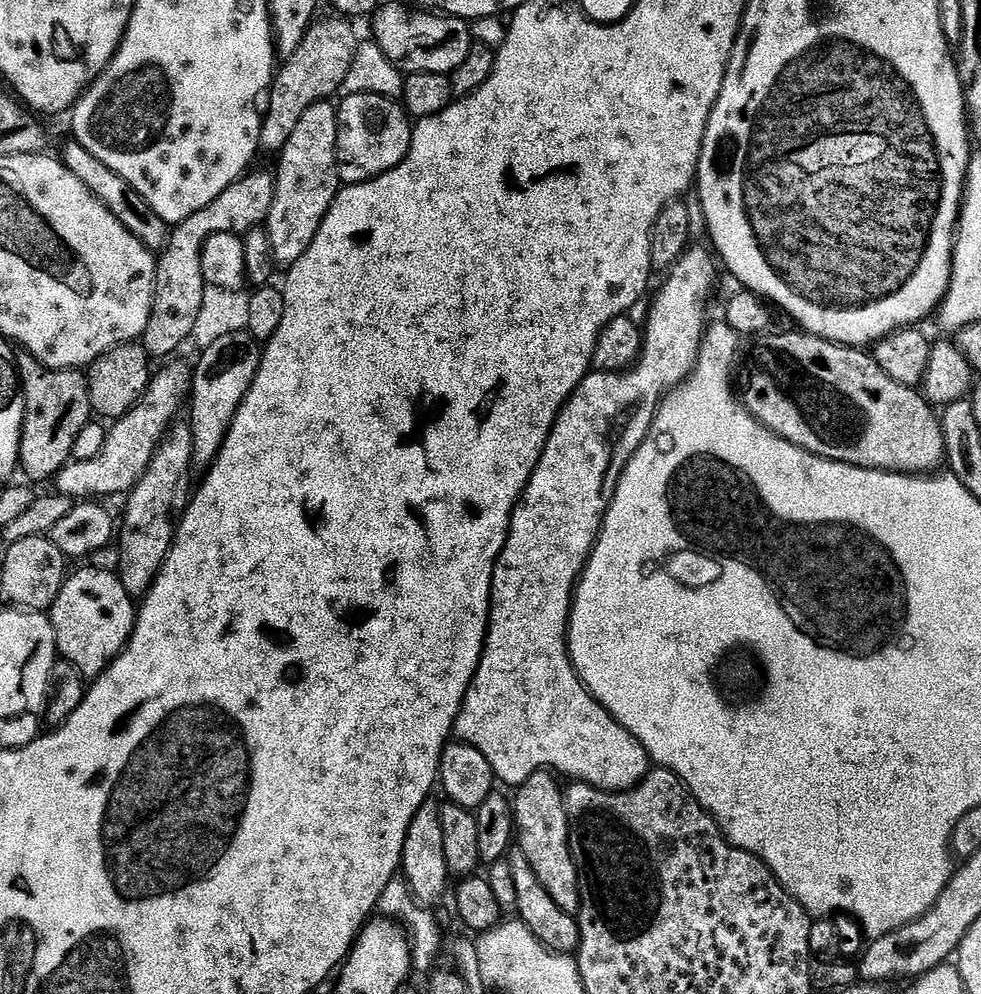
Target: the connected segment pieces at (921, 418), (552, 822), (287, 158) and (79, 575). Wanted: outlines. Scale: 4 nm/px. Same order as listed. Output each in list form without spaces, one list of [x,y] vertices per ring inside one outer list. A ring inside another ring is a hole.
[[[803,330],[795,331],[784,332],[781,336],[765,335],[752,356],[752,365],[748,368],[748,389],[745,390],[744,396],[742,392],[742,403],[760,423],[765,424],[782,439],[805,448],[807,452],[824,460],[853,464],[855,468],[878,468],[881,472],[905,474],[932,474],[939,469],[936,467],[940,463],[945,463],[944,425],[941,417],[932,413],[933,405],[915,387],[899,384],[880,368],[877,359],[869,353],[868,357],[864,353],[867,351],[859,347],[833,344],[821,336],[810,336]],[[808,372],[816,372],[817,381],[808,376]],[[828,372],[836,372],[832,376],[833,382],[836,383],[836,400],[828,396],[826,389],[820,388],[820,384],[827,382]],[[835,404],[836,416],[828,416],[828,408],[834,407]]]
[[[541,770],[535,772],[524,784],[519,785],[516,796],[516,806],[514,805],[514,823],[515,831],[518,833],[518,842],[520,838],[520,848],[524,851],[527,867],[532,869],[532,872],[538,878],[538,882],[542,882],[542,886],[546,890],[546,894],[550,894],[550,898],[554,898],[554,902],[558,902],[558,906],[562,906],[562,910],[576,914],[580,908],[580,872],[576,869],[576,860],[572,857],[572,824],[568,821],[568,804],[564,801],[564,792],[560,789],[560,784],[555,780],[557,777],[551,771]]]
[[[332,102],[310,106],[298,122],[298,130],[290,134],[279,153],[280,165],[274,168],[276,197],[268,213],[266,231],[272,243],[277,265],[291,266],[301,260],[324,225],[329,210],[342,191],[338,149],[340,147],[340,113]]]
[[[84,568],[67,577],[64,581],[64,589],[58,594],[58,598],[52,603],[50,619],[56,631],[56,646],[61,657],[68,659],[67,663],[80,673],[81,677],[99,678],[108,671],[109,664],[125,651],[128,641],[132,639],[136,631],[138,608],[133,596],[128,593],[123,579],[104,568]]]

